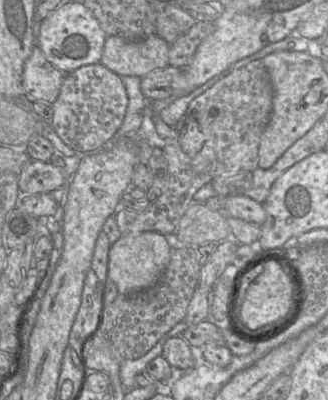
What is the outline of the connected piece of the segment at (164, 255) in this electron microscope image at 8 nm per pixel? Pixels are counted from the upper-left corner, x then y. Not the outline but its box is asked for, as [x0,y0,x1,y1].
[108,231,170,294]

